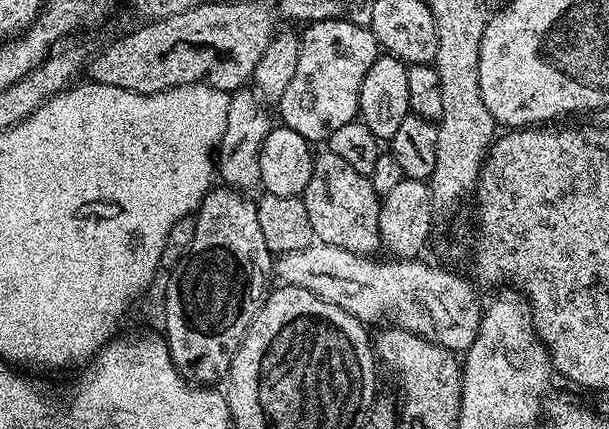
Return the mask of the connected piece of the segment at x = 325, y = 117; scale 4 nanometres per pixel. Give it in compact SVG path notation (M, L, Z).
M347 17L326 19L310 24L299 41L297 69L289 89L277 101L282 126L301 133L312 144L322 144L341 125L356 122L359 94L365 73L377 61L381 48L370 26L350 23Z

